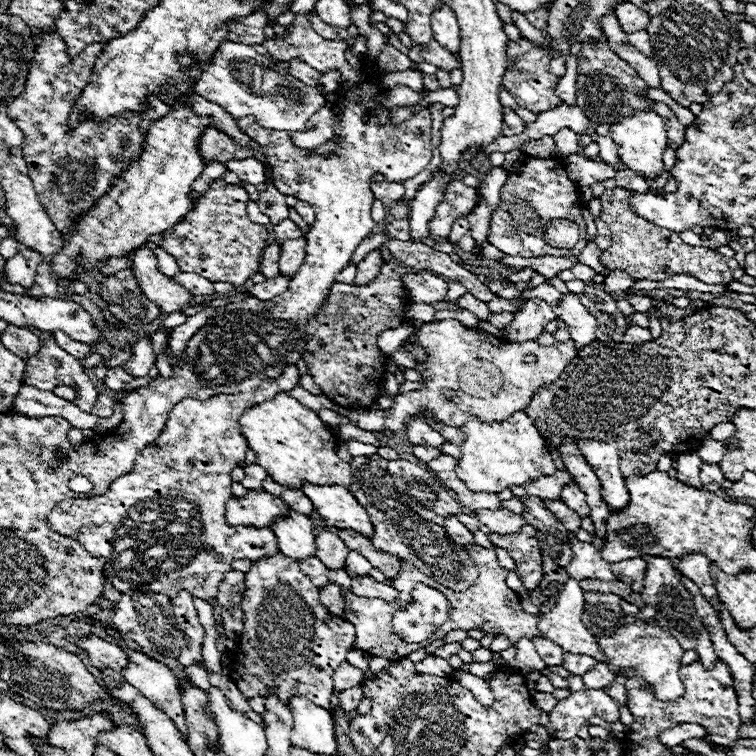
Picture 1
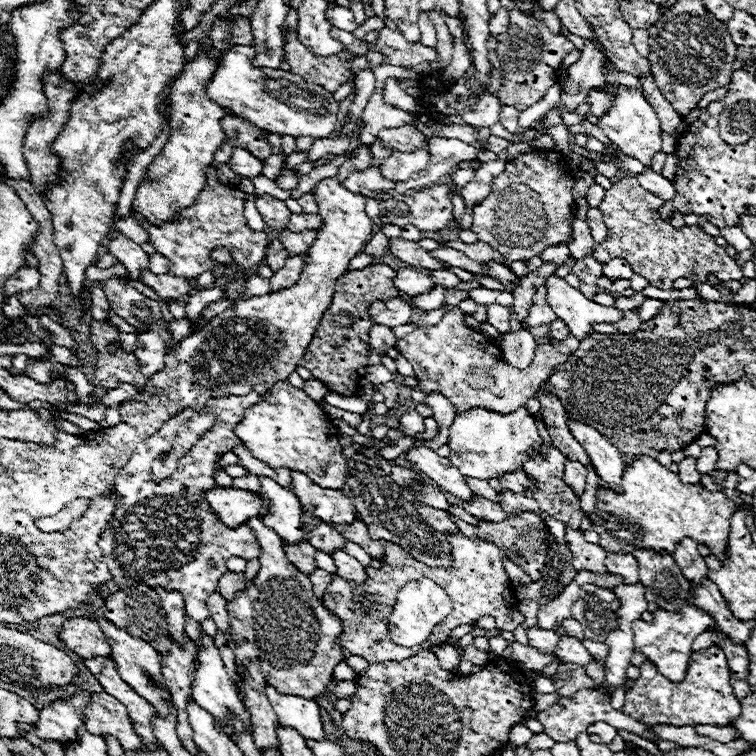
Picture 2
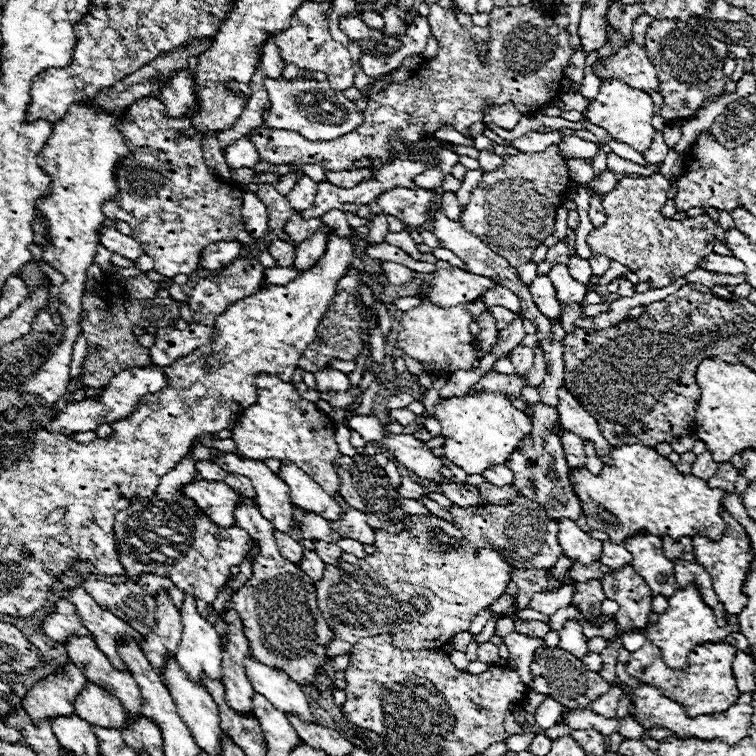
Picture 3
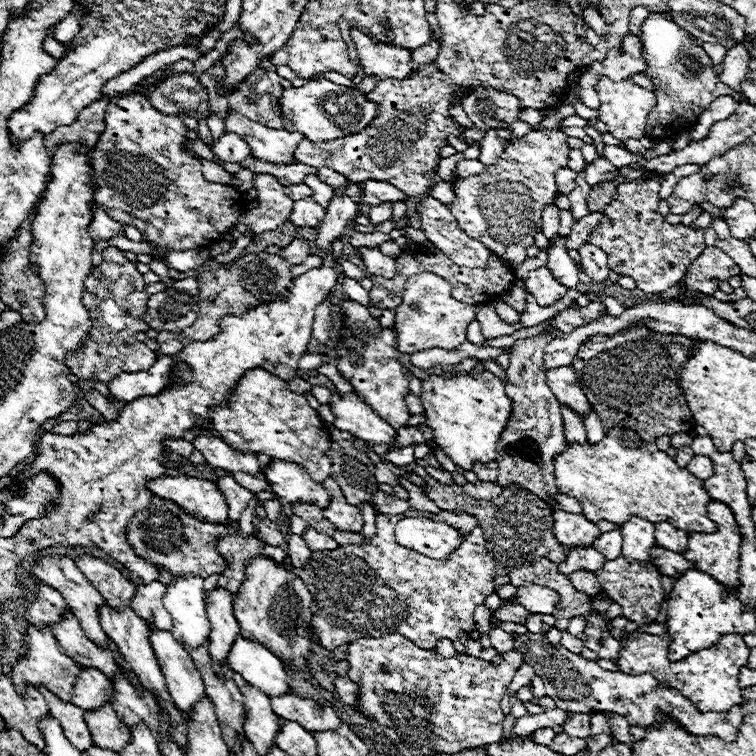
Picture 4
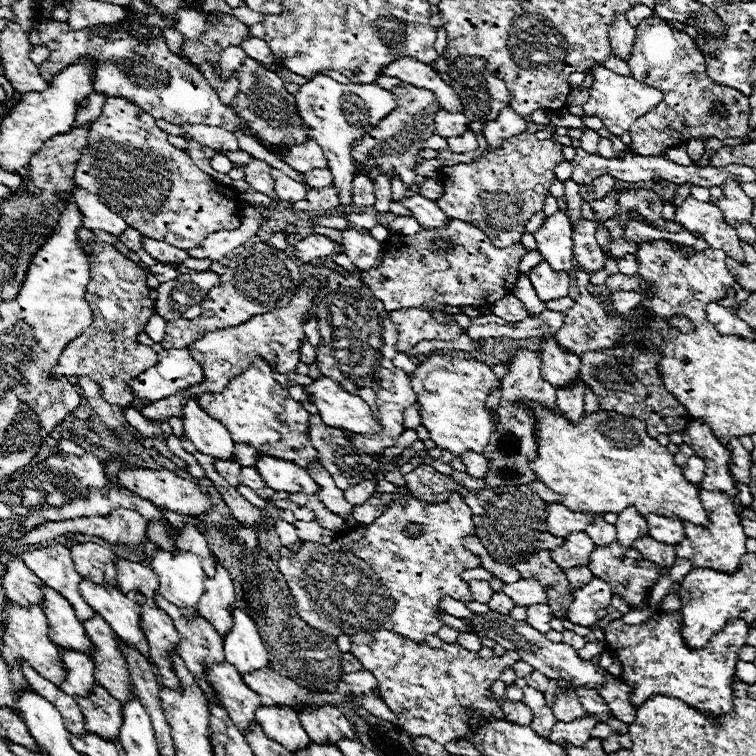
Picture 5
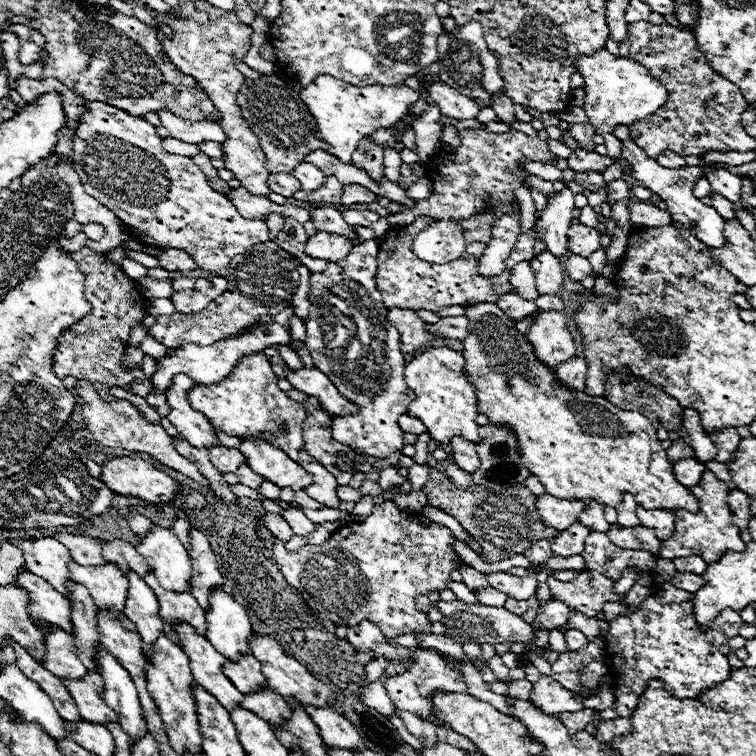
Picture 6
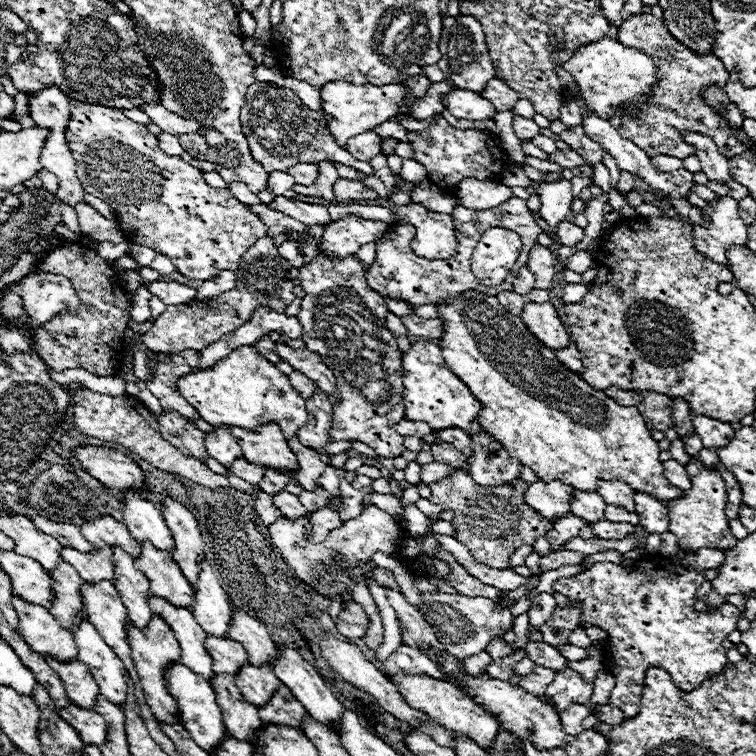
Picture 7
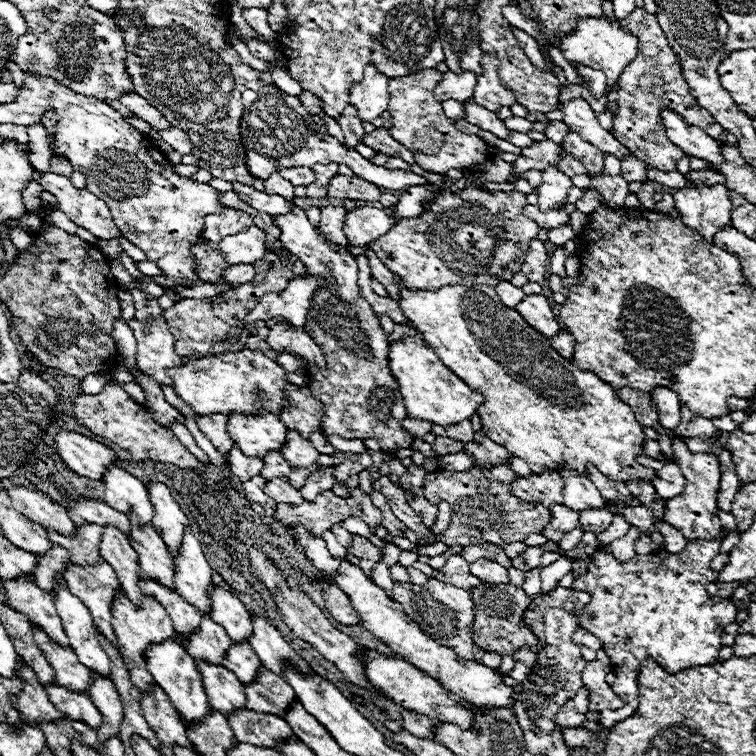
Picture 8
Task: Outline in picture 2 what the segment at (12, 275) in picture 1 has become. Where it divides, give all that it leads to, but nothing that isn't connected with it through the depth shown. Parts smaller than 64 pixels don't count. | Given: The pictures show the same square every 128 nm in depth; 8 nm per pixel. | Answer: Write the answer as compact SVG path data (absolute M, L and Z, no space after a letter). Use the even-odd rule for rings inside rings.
M26 264L24 268L20 268L20 272L16 272L16 276L10 276L6 280L6 296L24 292L24 290L32 290L32 288L36 288L38 280L40 280L38 270Z

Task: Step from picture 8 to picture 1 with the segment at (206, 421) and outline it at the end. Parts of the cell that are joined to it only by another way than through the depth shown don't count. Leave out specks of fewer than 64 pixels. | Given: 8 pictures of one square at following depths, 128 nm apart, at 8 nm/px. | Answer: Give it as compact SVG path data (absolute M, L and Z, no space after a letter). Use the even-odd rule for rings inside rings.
M280 552L272 558L260 558L246 572L246 592L242 596L242 612L244 612L244 630L240 634L238 650L232 658L232 680L246 700L256 696L268 696L270 692L280 698L280 702L288 702L292 696L306 696L314 704L322 708L332 708L330 698L334 694L332 674L334 670L346 662L346 654L354 650L356 630L350 622L328 614L328 610L320 604L318 588L308 580L306 574L300 572L298 564Z

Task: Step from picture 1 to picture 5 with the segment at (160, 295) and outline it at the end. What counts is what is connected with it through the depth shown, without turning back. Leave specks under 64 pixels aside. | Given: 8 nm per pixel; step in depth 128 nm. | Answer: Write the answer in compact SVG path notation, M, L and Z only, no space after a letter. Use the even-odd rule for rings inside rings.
M76 188L74 196L76 196L76 204L82 212L82 226L84 228L88 228L92 232L104 230L114 236L120 236L128 228L126 222L118 214L114 214L110 208L106 208L104 202L100 202L98 196L88 194L82 188Z

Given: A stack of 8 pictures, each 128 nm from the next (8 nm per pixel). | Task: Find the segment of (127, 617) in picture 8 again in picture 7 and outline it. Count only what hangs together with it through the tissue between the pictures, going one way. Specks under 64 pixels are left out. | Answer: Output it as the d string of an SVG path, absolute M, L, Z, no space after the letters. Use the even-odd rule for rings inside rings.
M152 614L152 620L148 624L148 630L142 632L136 626L128 626L128 638L130 638L130 648L132 648L132 660L134 660L134 666L138 670L140 680L142 680L146 702L152 708L156 720L166 722L166 724L182 722L180 708L178 708L174 696L168 692L166 680L164 680L166 668L170 664L180 662L180 646L178 646L176 638L174 638L174 632L170 630L170 626L164 620L160 620L156 614Z

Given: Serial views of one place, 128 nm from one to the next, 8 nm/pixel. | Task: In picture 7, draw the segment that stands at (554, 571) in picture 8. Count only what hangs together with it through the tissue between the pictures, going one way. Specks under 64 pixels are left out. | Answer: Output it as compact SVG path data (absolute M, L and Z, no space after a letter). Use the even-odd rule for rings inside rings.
M540 593L532 600L532 608L530 608L530 624L528 624L528 634L532 630L540 630L540 626L550 620L552 612L558 608L555 598L552 594Z

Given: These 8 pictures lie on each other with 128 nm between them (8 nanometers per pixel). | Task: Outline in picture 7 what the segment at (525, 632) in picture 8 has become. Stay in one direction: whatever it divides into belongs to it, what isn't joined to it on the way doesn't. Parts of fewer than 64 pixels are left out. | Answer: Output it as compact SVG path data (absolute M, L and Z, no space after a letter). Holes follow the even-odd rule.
M494 638L494 640L488 644L486 652L492 656L492 660L498 660L498 658L510 656L510 654L514 652L514 648L512 648L512 646L508 646L502 638ZM526 642L524 650L528 652L530 660L544 666L544 668L552 668L554 672L562 672L564 670L564 656L552 648L550 644L544 642Z

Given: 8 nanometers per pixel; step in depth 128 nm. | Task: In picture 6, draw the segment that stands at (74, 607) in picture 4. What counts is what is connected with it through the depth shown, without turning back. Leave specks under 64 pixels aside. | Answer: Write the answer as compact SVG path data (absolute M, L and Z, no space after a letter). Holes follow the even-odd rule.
M54 538L14 540L12 544L16 544L24 552L28 572L48 580L48 584L52 584L66 598L70 596L70 592L66 590L66 582L70 580L68 564L72 558L64 544Z

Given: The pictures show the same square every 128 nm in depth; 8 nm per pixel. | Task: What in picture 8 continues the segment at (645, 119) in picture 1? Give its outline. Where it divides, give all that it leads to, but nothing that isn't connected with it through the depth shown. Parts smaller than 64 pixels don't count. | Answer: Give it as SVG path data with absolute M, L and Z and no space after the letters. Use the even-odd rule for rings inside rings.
M584 18L584 20L578 22L578 28L572 34L568 34L568 36L562 38L560 50L562 50L562 56L572 66L576 66L576 64L588 64L590 68L596 68L596 70L604 72L606 84L608 84L606 90L610 90L618 82L622 70L638 56L638 38L626 34L618 26L618 22L608 22L606 18L600 18L600 20L596 20L596 18Z

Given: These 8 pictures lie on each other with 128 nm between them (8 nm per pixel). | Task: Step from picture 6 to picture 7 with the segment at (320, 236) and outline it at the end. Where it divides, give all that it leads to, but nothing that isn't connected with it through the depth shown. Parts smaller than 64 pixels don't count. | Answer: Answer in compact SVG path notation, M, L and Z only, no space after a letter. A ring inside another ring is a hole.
M346 216L344 220L332 222L324 228L320 240L320 252L328 258L344 258L356 254L364 244L376 242L388 230L386 222L364 220L356 216Z

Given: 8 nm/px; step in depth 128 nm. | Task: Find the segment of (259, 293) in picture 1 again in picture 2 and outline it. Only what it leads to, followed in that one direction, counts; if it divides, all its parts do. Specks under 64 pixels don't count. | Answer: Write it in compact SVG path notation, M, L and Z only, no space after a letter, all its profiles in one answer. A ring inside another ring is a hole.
M306 254L288 258L288 264L284 268L280 268L278 272L274 272L274 276L270 278L270 292L280 290L280 288L290 288L298 280L298 276L302 274L304 258L306 258Z

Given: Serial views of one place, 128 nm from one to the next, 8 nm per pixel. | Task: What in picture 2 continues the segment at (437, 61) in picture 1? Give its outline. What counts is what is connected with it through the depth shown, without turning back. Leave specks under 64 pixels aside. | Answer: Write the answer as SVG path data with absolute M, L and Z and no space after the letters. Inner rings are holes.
M382 28L374 48L380 50L384 54L384 60L392 62L394 66L412 66L438 60L436 48L424 46L420 42L408 42L400 32L394 32L390 28Z

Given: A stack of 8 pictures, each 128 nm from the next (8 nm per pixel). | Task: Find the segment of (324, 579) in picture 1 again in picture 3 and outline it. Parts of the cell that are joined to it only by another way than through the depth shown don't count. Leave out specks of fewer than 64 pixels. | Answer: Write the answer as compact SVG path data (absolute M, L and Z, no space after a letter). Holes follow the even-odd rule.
M274 530L274 540L276 540L276 546L278 546L280 554L282 554L286 560L292 560L294 564L300 564L302 554L304 554L304 548L300 546L300 542L296 542L294 538L290 538L288 534L278 532L278 530Z

